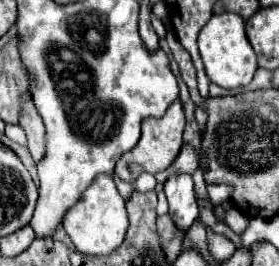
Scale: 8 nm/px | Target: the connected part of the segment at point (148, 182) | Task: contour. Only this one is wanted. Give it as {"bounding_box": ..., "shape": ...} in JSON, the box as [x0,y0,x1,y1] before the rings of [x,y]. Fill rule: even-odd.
{"bounding_box":[135,173,155,191],"shape":[[[143,173],[143,175],[139,175],[139,179],[135,181],[135,189],[137,191],[153,191],[155,189],[155,177],[151,175],[151,173]]]}

